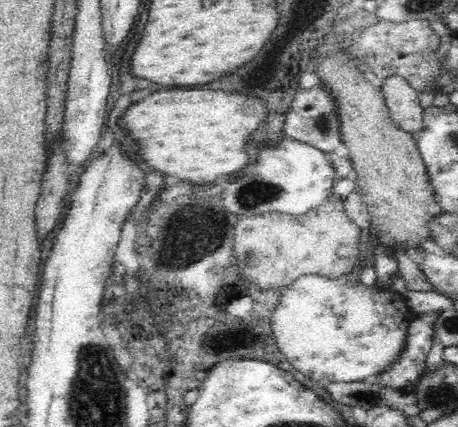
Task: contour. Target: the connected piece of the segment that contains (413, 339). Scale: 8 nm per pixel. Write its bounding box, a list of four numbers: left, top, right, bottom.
[378,310,441,389]

